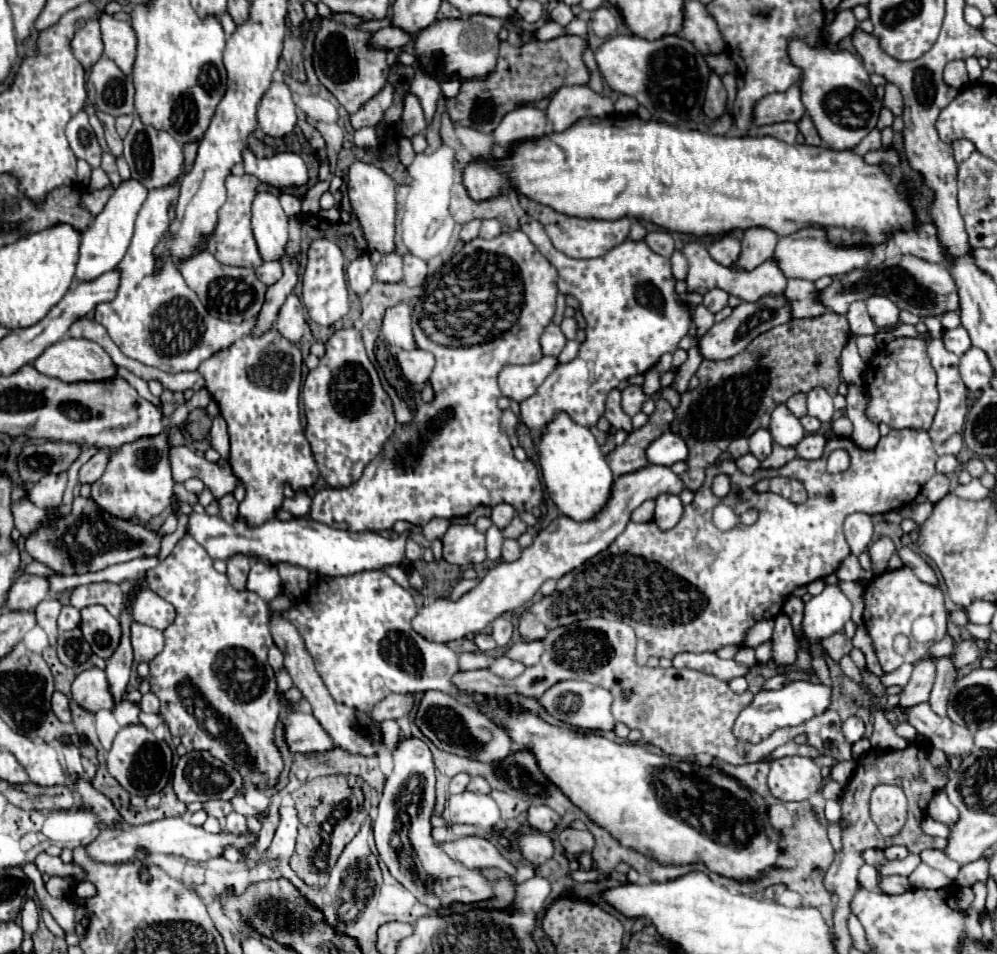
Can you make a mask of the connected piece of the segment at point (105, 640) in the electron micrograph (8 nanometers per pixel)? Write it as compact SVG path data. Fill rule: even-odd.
M88 605L80 609L78 627L84 639L90 643L92 651L102 659L110 659L120 643L120 621L112 617L102 605Z

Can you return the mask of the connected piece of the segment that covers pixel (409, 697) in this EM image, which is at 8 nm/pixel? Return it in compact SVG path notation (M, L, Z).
M404 693L404 695L388 695L382 703L378 703L374 707L374 711L370 713L372 719L376 723L382 723L386 719L400 719L400 717L408 717L410 711L416 707L414 695L412 693Z

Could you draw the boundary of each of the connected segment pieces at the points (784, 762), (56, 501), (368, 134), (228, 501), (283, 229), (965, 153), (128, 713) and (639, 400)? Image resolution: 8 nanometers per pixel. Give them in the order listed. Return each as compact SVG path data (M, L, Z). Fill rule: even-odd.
M782 757L770 763L770 793L780 801L806 801L822 787L820 767L806 757Z
M66 473L46 475L32 485L28 499L38 507L58 507L66 489Z
M364 127L364 129L358 129L354 133L354 145L356 147L362 147L362 149L372 149L378 145L378 135L372 127Z
M226 495L220 499L220 517L226 521L226 523L232 523L232 519L238 519L238 501L234 499L234 495Z
M256 193L252 203L252 231L264 261L278 261L288 243L288 217L270 193Z
M958 139L958 141L952 143L952 149L954 149L954 159L956 159L956 163L962 163L964 159L970 157L970 153L972 153L976 147L974 147L974 143L968 141L968 139Z
M122 701L114 709L114 717L122 727L130 725L130 723L140 723L138 721L138 713L140 713L140 705L138 703L130 703L130 701Z
M630 385L622 391L622 409L624 409L624 413L628 413L632 417L642 409L644 401L648 401L648 399L652 399L652 397L646 395L640 385Z

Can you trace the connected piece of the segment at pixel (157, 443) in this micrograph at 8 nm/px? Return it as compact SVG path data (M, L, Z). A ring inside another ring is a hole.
M162 431L154 437L136 439L136 443L126 443L124 447L110 449L112 459L108 459L108 467L104 475L92 483L92 499L112 517L118 519L140 519L148 523L152 517L160 515L168 505L174 489L174 479L170 471L170 441L168 433Z

